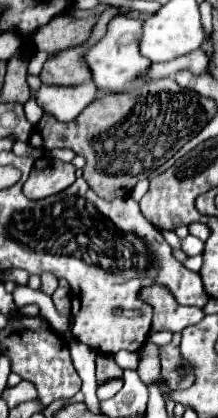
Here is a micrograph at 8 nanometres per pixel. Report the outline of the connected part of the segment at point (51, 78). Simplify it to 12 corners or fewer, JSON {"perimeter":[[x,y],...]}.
{"perimeter":[[79,45],[51,55],[41,71],[45,85],[73,87],[91,79]]}

